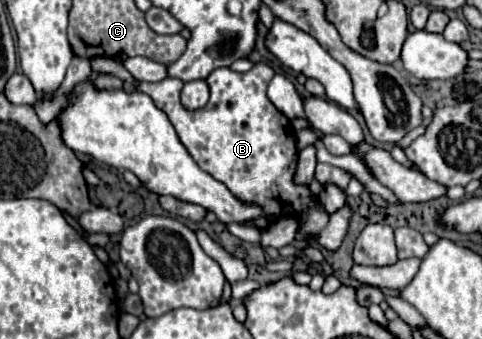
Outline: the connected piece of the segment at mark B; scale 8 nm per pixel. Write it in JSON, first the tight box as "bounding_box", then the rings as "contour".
{"bounding_box":[138,63,312,219],"contour":[[[256,63],[248,73],[236,73],[228,67],[212,71],[206,79],[210,85],[210,101],[196,111],[184,109],[180,103],[182,81],[164,79],[162,83],[140,83],[138,91],[152,97],[174,125],[182,145],[194,161],[222,181],[230,193],[242,201],[258,203],[266,215],[280,219],[286,215],[300,217],[312,201],[312,193],[304,185],[294,185],[292,175],[298,163],[294,127],[266,97],[266,87],[274,77],[274,69],[266,63]]]}

